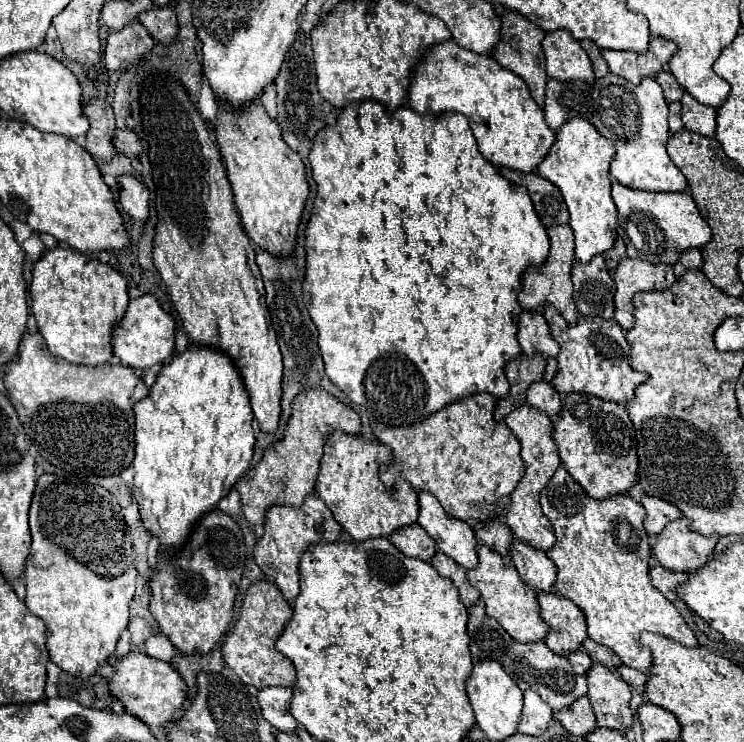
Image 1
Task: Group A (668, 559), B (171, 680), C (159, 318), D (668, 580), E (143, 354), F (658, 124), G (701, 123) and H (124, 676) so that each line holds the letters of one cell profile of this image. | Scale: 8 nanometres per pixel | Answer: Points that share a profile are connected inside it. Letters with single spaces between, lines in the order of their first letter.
A
B H
C E
D
F
G

